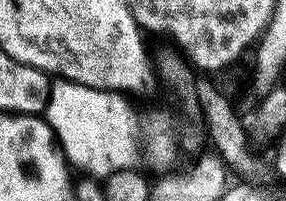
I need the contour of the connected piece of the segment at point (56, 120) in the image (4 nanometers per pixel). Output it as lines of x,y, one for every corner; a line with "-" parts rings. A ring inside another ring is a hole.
54,80
43,117
50,125
64,158
90,178
104,179
113,172
125,170
135,157
135,149
127,145
129,103
120,92
97,90
67,80

